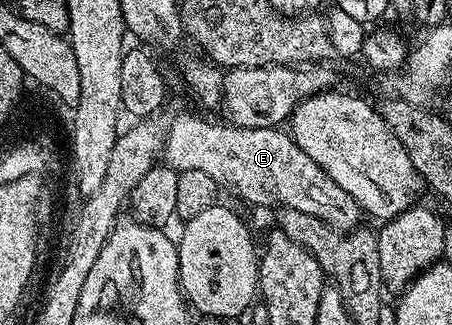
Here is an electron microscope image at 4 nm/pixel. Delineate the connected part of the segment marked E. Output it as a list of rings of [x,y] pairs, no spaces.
[[[184,114],[172,127],[167,127],[162,158],[173,170],[193,170],[194,172],[206,172],[210,180],[214,180],[217,187],[229,186],[236,194],[241,194],[248,202],[256,206],[268,206],[276,202],[277,207],[297,209],[302,213],[316,216],[324,221],[326,226],[341,232],[355,230],[361,225],[362,211],[360,205],[350,196],[350,192],[344,192],[338,188],[334,180],[330,180],[328,173],[322,169],[298,144],[292,139],[291,133],[283,129],[271,126],[270,128],[240,128],[231,124],[220,122],[207,122],[196,114]]]

